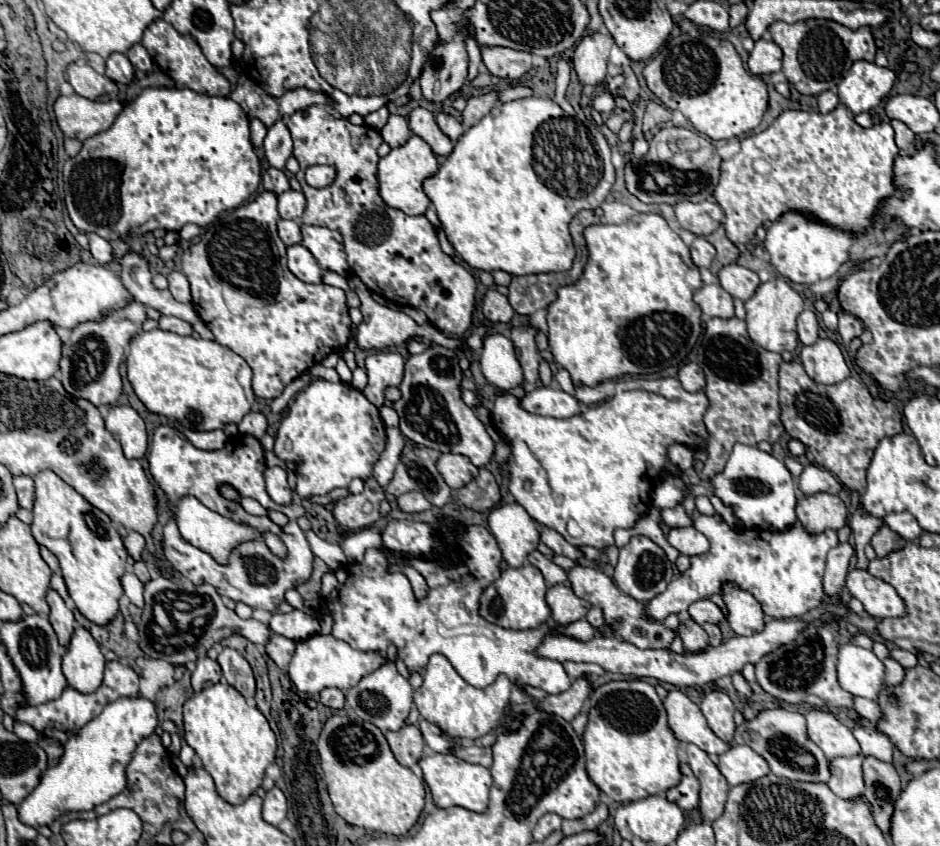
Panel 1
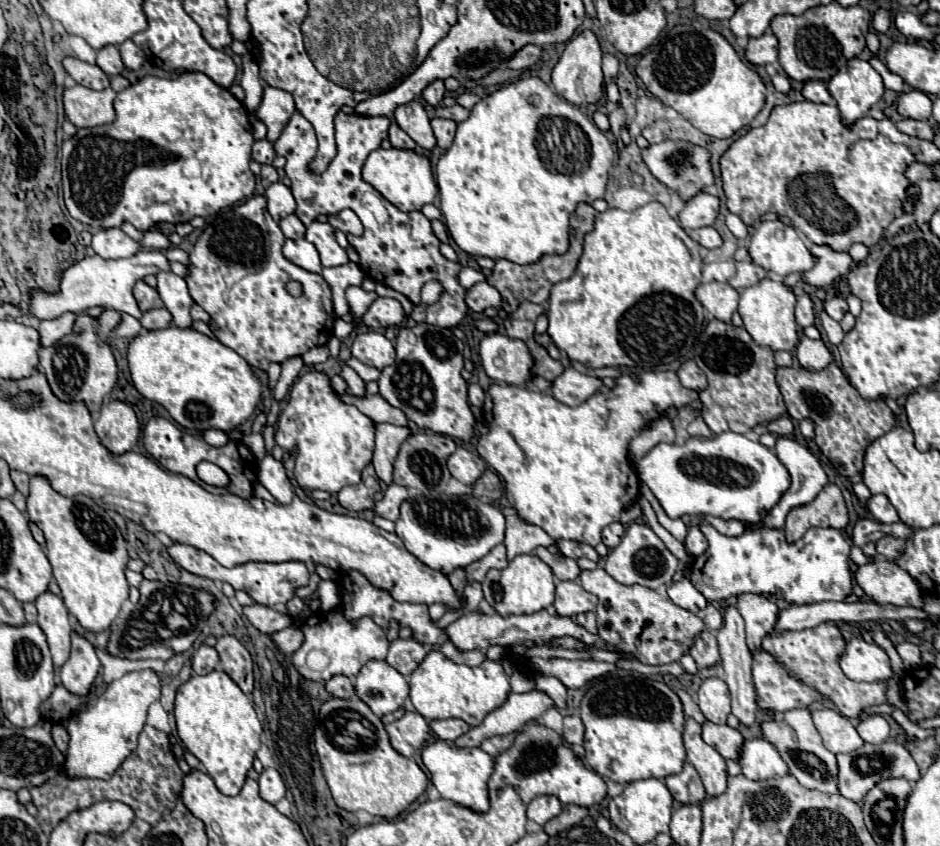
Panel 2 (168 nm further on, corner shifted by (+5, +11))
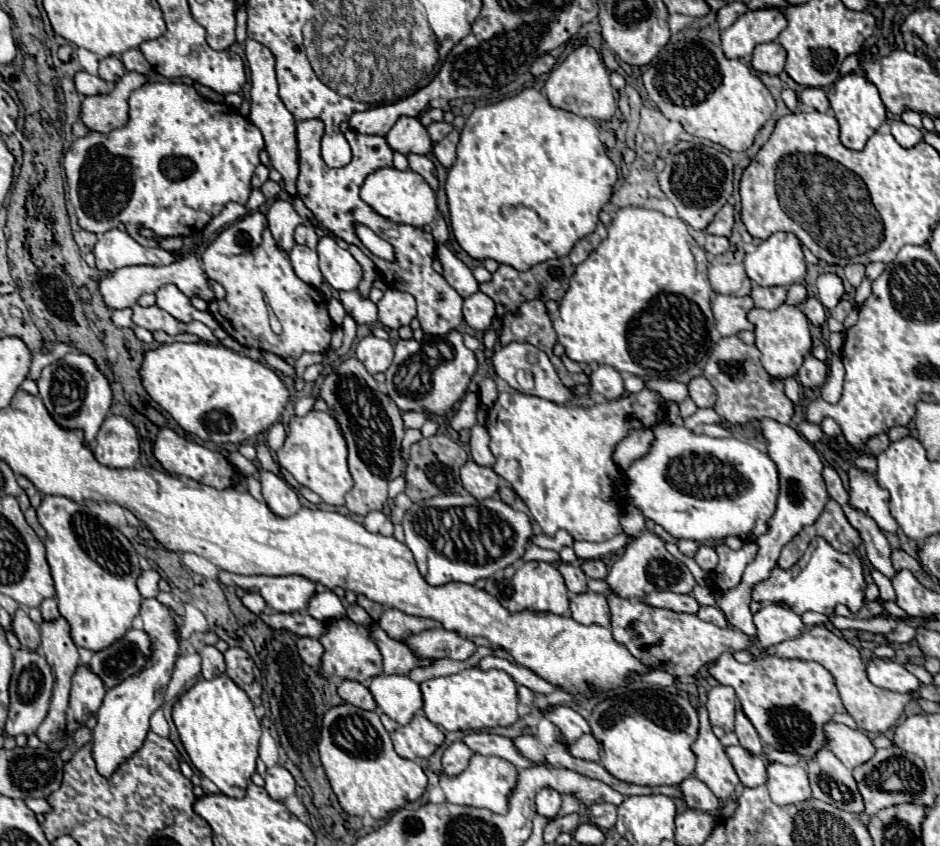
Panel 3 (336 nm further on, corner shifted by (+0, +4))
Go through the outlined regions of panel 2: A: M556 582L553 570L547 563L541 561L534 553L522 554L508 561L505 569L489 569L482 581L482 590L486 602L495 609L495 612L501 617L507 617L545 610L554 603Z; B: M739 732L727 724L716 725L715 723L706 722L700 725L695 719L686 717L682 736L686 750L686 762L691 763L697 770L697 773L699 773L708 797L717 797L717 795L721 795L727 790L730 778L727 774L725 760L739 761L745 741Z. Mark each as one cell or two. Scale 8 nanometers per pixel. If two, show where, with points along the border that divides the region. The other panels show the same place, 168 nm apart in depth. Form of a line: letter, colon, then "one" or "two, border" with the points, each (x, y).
A: one
B: two, border (702, 725), (701, 737), (726, 759)

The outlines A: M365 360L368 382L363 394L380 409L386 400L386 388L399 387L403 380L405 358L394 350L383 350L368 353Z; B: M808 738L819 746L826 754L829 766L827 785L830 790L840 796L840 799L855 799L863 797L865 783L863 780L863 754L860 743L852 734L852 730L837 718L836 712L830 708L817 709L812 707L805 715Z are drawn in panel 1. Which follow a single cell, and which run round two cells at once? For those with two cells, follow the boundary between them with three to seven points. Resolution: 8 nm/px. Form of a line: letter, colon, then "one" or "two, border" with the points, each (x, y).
A: one
B: two, border (861, 754), (850, 756), (837, 755), (829, 759)

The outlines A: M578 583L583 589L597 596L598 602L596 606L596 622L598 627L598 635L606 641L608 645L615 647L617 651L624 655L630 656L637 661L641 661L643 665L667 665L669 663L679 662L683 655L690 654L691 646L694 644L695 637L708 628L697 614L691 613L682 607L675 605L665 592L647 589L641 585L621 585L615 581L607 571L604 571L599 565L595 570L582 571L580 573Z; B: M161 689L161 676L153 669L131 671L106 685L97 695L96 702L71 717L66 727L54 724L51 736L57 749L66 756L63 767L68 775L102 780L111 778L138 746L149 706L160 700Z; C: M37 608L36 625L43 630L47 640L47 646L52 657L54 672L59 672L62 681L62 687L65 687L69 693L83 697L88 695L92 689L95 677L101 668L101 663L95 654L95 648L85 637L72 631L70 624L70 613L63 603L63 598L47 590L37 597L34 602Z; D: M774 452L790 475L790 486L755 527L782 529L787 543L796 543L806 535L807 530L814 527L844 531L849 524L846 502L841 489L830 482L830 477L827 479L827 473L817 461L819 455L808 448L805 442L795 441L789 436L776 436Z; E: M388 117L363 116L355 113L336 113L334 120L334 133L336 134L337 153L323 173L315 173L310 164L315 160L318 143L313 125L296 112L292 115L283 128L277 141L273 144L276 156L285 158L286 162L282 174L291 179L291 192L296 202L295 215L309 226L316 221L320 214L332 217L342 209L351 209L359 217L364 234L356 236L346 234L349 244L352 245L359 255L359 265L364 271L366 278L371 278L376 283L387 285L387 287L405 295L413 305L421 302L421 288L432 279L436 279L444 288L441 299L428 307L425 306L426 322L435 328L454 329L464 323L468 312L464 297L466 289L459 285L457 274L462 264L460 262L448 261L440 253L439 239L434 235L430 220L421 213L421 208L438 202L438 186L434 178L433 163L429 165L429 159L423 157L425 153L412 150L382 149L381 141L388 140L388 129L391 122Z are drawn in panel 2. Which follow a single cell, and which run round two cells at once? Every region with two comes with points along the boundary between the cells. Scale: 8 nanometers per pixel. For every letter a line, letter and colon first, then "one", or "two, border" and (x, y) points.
A: one
B: two, border (66, 727), (68, 741), (65, 754)
C: two, border (72, 631), (70, 634), (71, 646), (69, 655), (58, 671)
D: two, border (829, 481), (812, 500), (806, 504), (796, 506), (786, 515), (784, 529)
E: two, border (380, 148), (376, 148), (365, 159), (361, 170), (362, 178), (400, 210), (420, 210)

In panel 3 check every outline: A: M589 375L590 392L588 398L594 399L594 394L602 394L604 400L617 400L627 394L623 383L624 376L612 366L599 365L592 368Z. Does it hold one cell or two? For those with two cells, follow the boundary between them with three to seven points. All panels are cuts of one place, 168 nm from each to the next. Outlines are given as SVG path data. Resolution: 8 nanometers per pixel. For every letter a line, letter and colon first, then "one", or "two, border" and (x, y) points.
A: one

